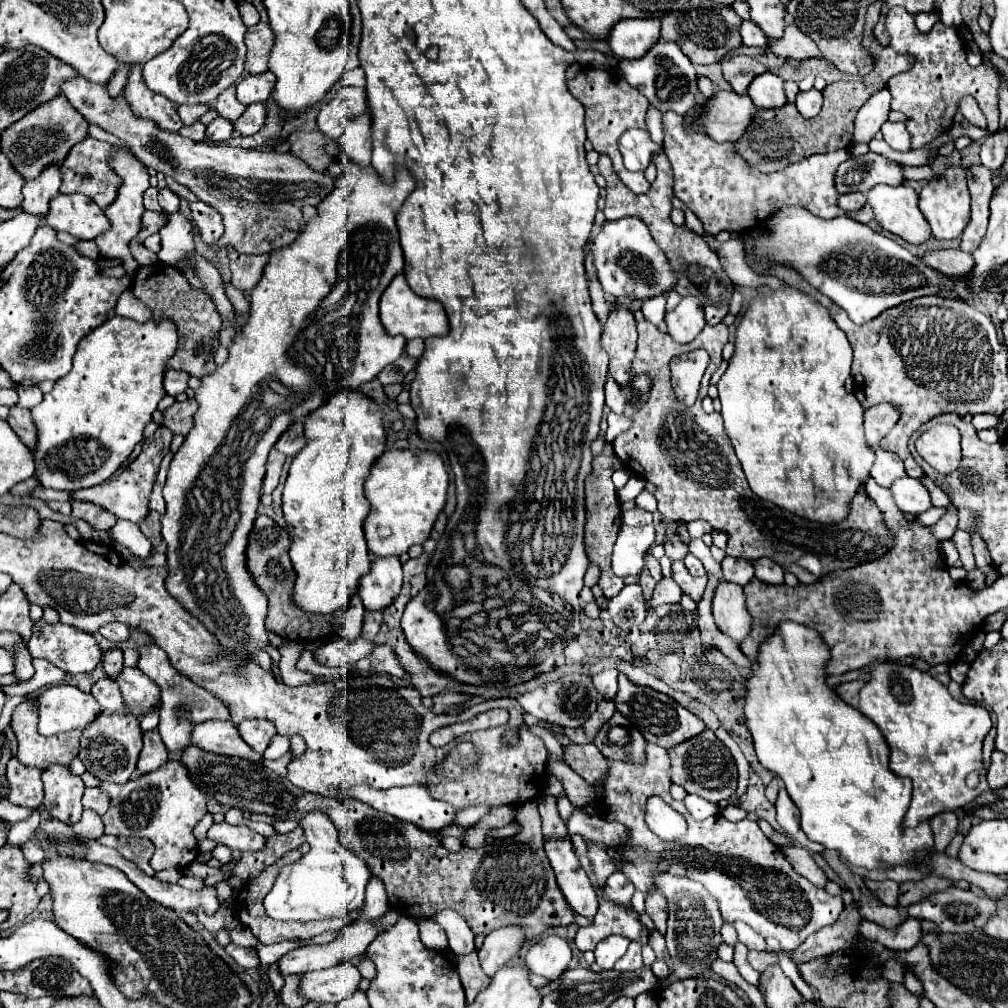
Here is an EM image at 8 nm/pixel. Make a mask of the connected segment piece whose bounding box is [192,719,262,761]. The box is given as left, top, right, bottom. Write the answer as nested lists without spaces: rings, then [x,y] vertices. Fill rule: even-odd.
[[[212,719],[212,721],[204,721],[196,725],[192,733],[192,743],[208,753],[240,757],[246,761],[262,761],[260,753],[256,753],[252,747],[248,747],[242,741],[238,727],[232,721],[214,721]]]

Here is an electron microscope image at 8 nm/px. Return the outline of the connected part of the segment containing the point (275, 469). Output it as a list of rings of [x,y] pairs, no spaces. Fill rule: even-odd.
[[[276,449],[270,451],[268,455],[268,461],[266,461],[266,477],[262,481],[262,493],[272,493],[278,485],[278,479],[280,479],[280,473],[282,473],[282,465],[284,465],[284,455],[278,453]]]

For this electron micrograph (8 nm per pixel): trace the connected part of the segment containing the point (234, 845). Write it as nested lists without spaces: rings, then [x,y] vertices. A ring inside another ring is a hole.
[[[214,823],[208,831],[208,837],[212,841],[220,841],[220,843],[228,845],[230,849],[238,849],[240,853],[246,853],[246,851],[254,853],[254,851],[262,851],[266,847],[266,839],[246,825],[232,827],[228,823]]]

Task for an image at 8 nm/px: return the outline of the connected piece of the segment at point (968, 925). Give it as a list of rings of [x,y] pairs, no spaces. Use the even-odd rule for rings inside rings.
[[[950,887],[942,893],[932,893],[928,899],[910,905],[910,917],[928,919],[936,923],[942,933],[958,933],[958,935],[982,929],[988,923],[988,919],[992,919],[994,915],[996,915],[996,903],[990,897],[978,897],[972,891],[964,891],[958,887]]]

